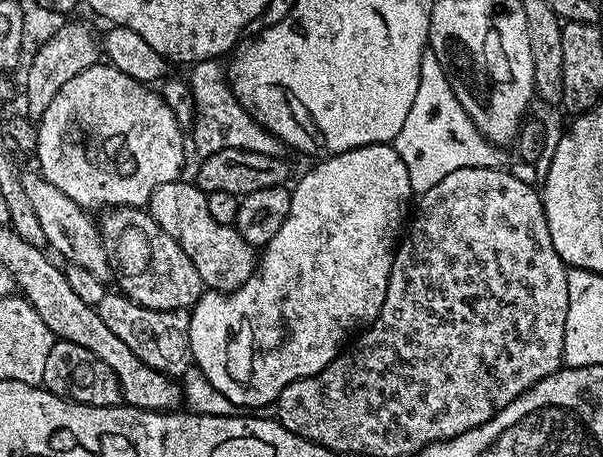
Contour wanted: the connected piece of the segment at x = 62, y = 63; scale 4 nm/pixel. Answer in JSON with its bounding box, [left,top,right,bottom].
[24,20,102,121]

